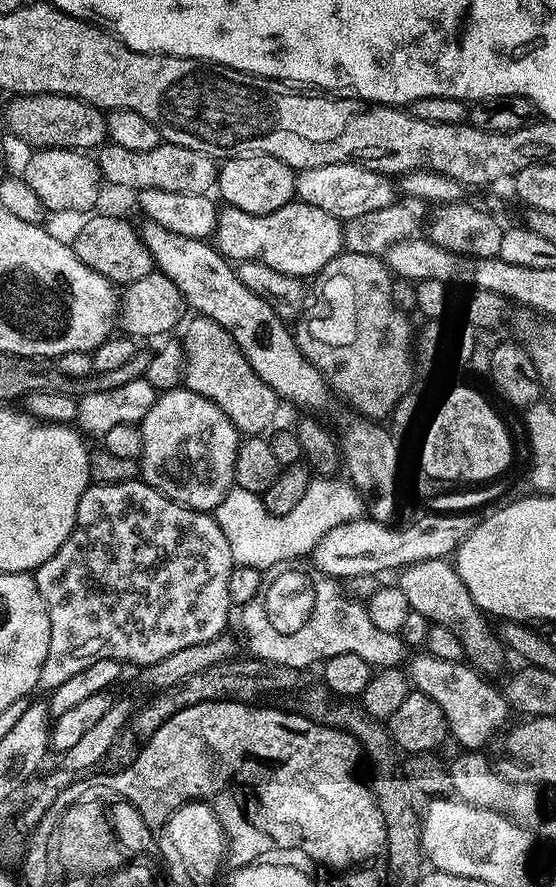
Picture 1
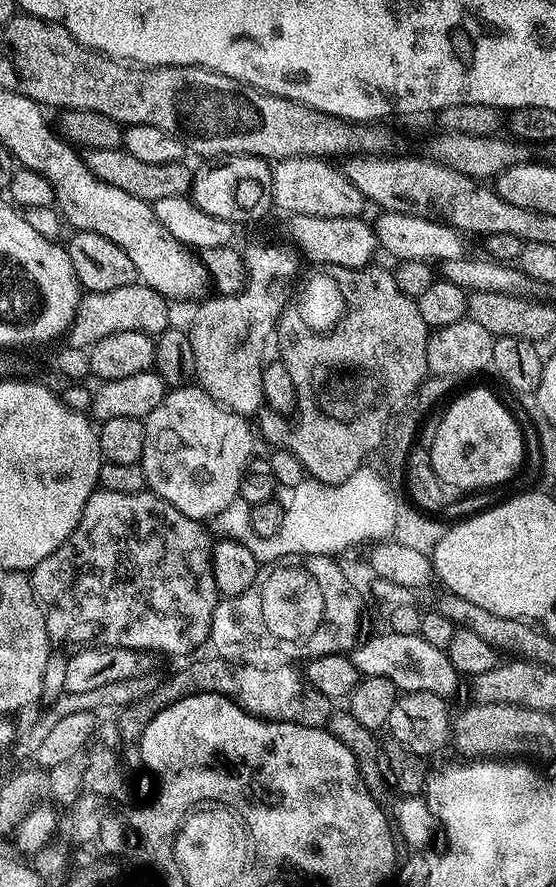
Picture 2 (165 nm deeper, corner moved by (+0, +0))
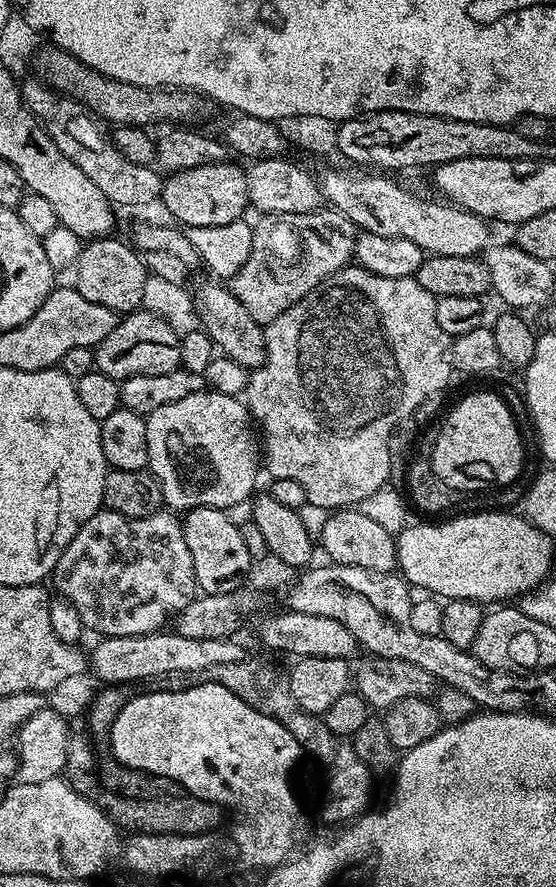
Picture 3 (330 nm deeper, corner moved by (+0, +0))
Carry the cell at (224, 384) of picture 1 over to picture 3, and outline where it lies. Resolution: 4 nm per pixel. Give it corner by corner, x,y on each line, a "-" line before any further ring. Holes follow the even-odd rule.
324,211
306,214
265,212
259,217
260,221
255,221
250,258
246,258
246,266
231,277
230,289
260,325
267,326
339,268
349,267
356,250
358,229
340,212

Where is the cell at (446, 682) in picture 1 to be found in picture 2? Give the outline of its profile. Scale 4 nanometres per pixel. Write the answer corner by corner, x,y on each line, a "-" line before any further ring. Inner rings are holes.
385,630
381,636
372,636
369,640
361,639
350,655
361,677
390,678
390,682
394,682
401,693
429,692
452,698
456,692
458,673
450,662
447,651
438,646
430,646
430,642
426,642
426,638
420,635

